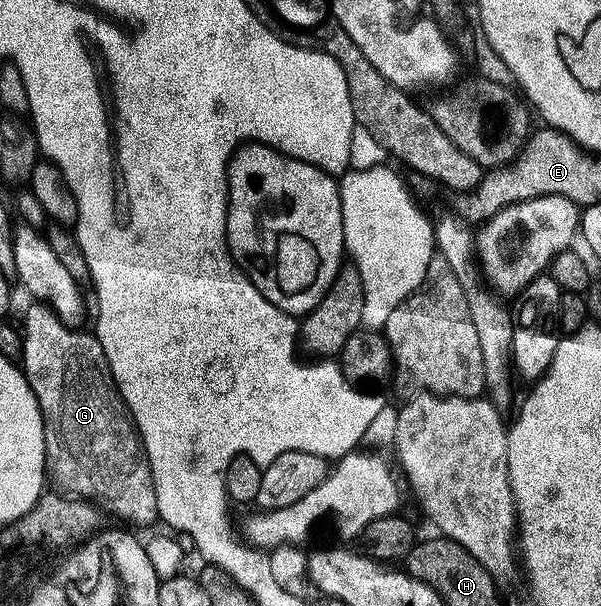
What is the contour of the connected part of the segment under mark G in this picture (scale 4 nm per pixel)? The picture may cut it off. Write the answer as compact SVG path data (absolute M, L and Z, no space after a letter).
M38 303L30 307L32 309L21 324L21 368L27 376L33 395L37 395L45 423L45 451L50 484L58 492L88 501L104 514L112 513L127 523L139 527L156 524L159 509L147 452L143 449L143 440L139 437L139 428L131 418L129 407L115 385L98 337L91 331L79 333L76 337L59 337L59 329L62 330L64 324L55 312Z

